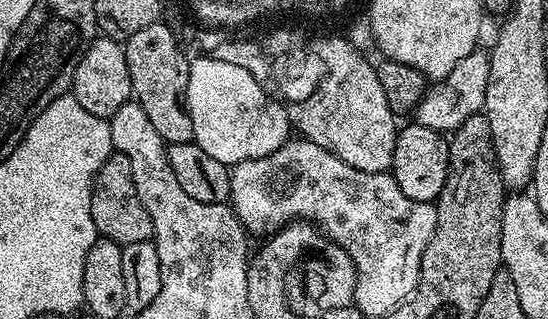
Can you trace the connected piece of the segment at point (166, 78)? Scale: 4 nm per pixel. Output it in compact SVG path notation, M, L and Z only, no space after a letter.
M160 26L140 27L136 35L126 38L124 48L128 59L128 75L132 79L130 92L133 100L144 107L144 115L148 115L152 127L160 131L167 146L193 141L192 119L188 111L180 108L182 85L185 85L185 77L190 70L187 54L179 55L178 48L174 48L173 38Z

